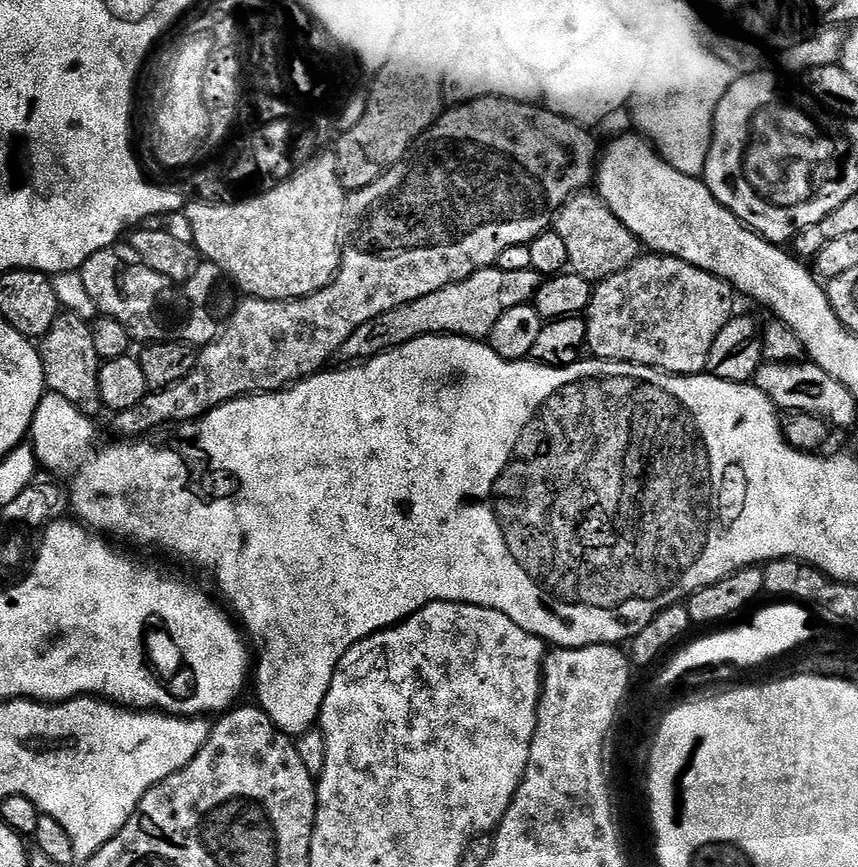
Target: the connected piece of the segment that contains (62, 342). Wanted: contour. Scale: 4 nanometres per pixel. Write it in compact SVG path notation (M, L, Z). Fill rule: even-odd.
M57 316L54 326L42 337L39 349L47 391L53 396L66 398L66 402L70 402L70 406L77 408L84 416L96 418L102 412L98 390L98 374L102 361L98 350L94 350L89 321L84 321L80 316Z

